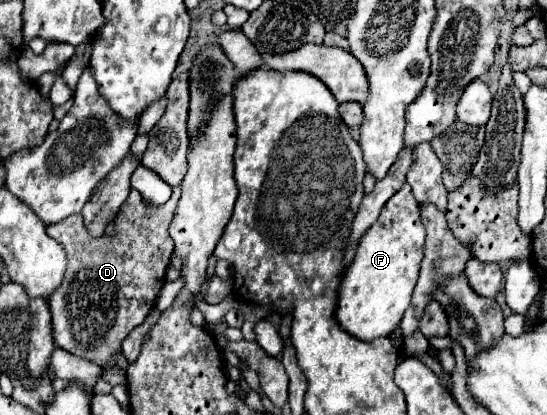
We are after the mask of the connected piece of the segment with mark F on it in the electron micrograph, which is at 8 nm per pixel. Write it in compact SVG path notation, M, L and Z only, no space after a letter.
M404 184L382 208L380 218L376 224L360 238L356 258L348 266L348 270L342 276L342 284L338 288L338 302L334 310L336 322L358 340L370 342L374 338L387 337L402 320L404 310L410 306L412 290L418 280L420 262L422 262L422 250L424 250L424 226L420 222L420 206L416 204L416 198L412 196L408 184Z

